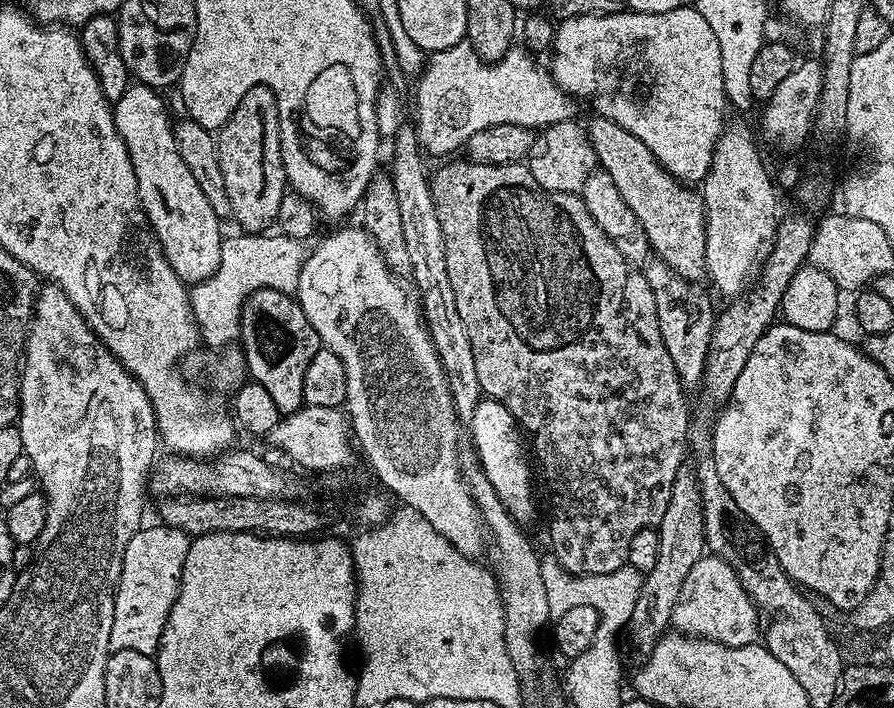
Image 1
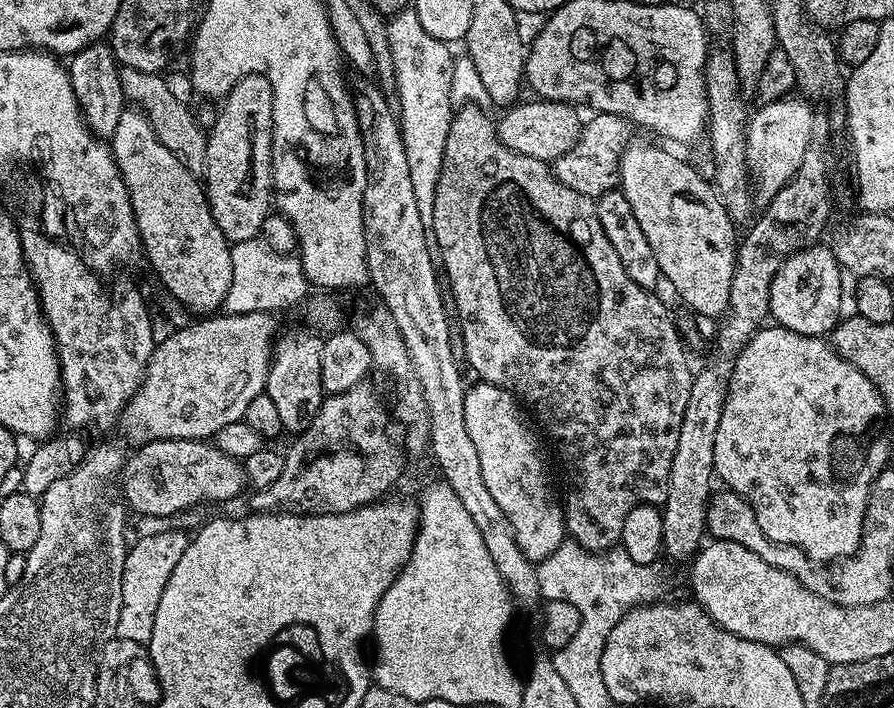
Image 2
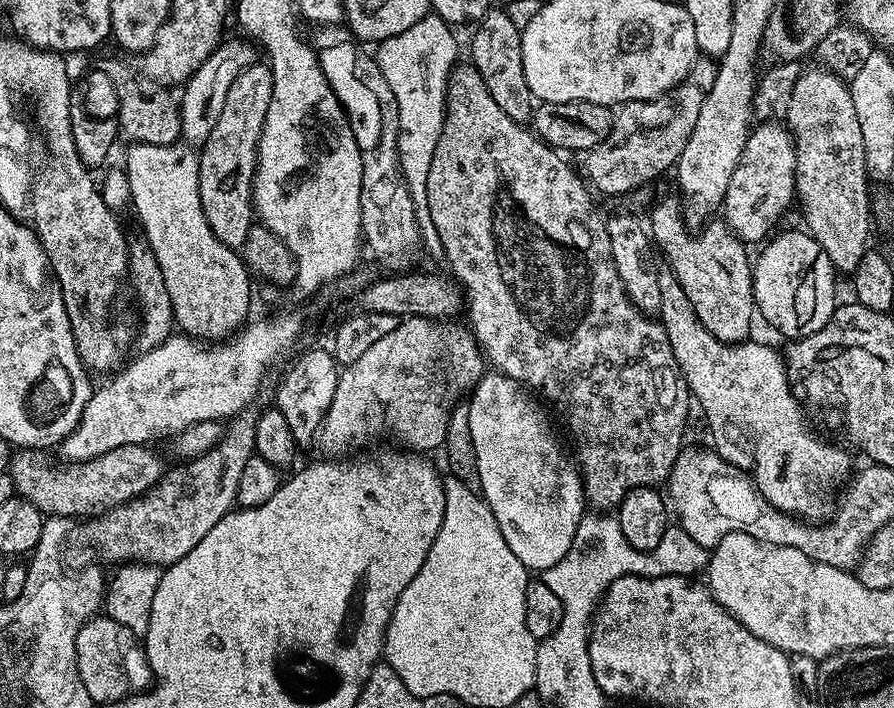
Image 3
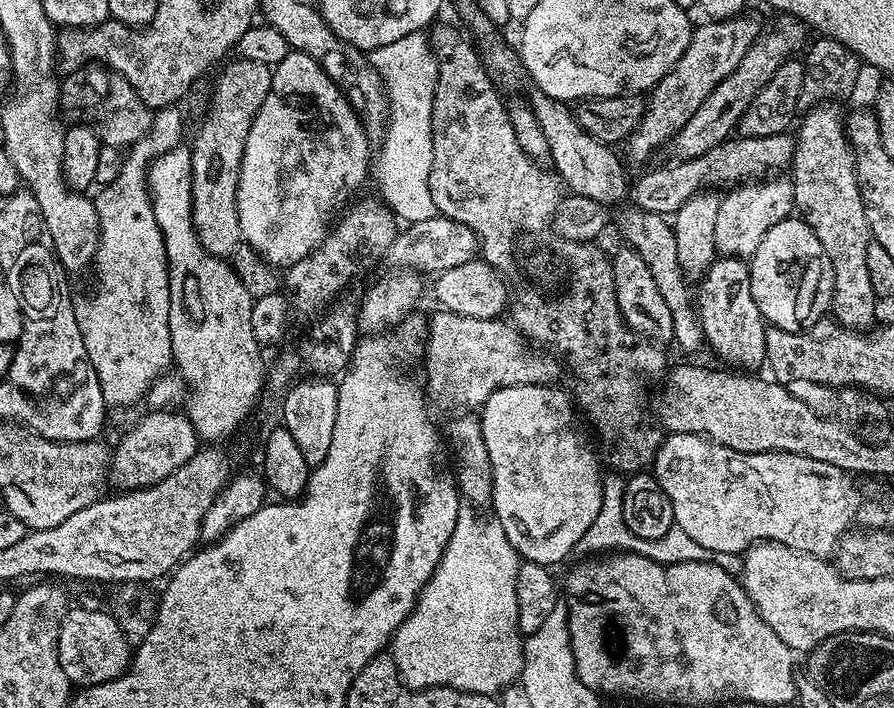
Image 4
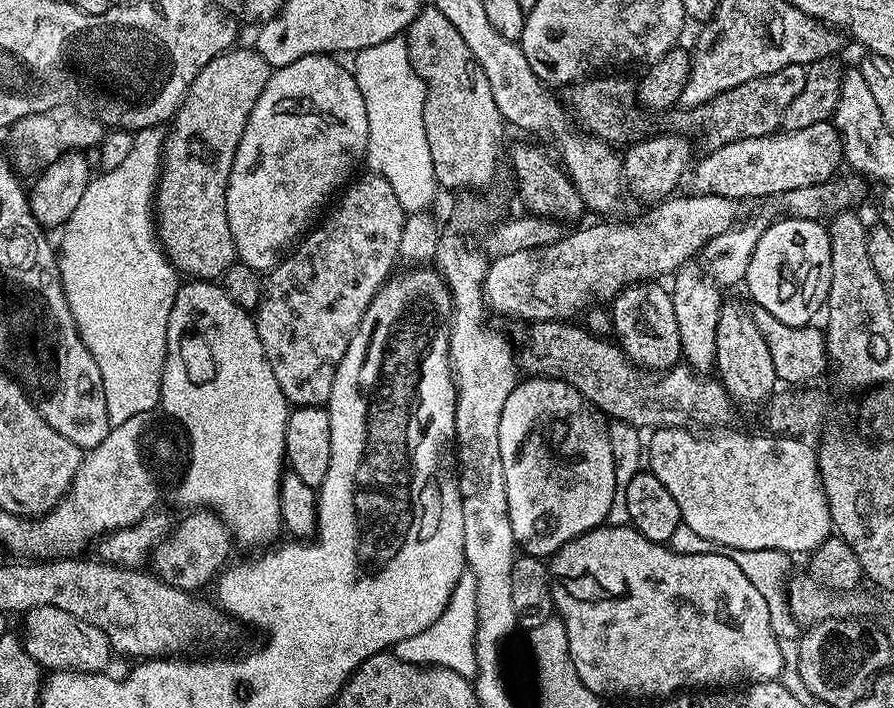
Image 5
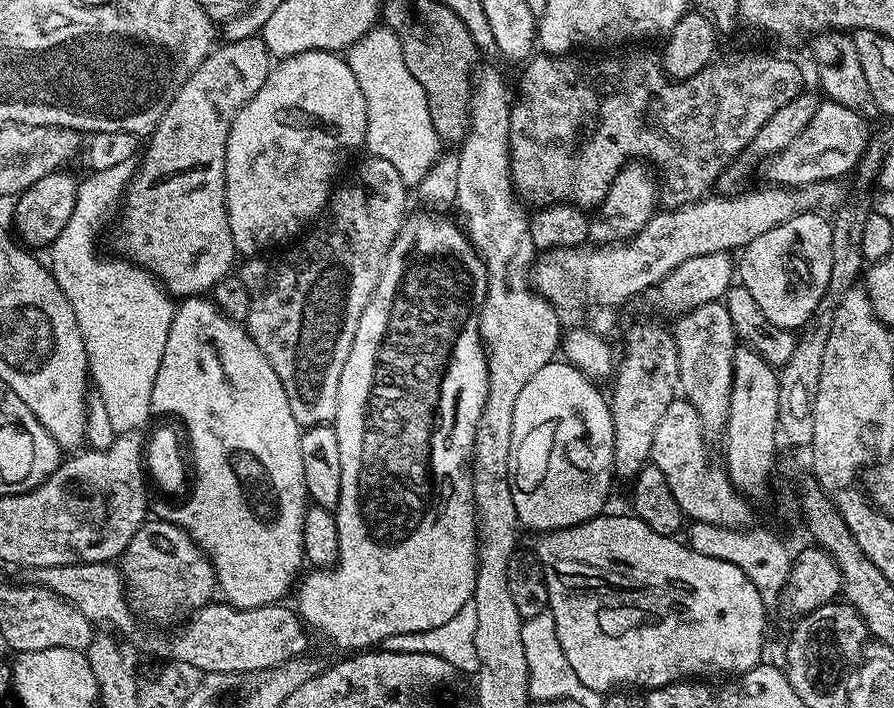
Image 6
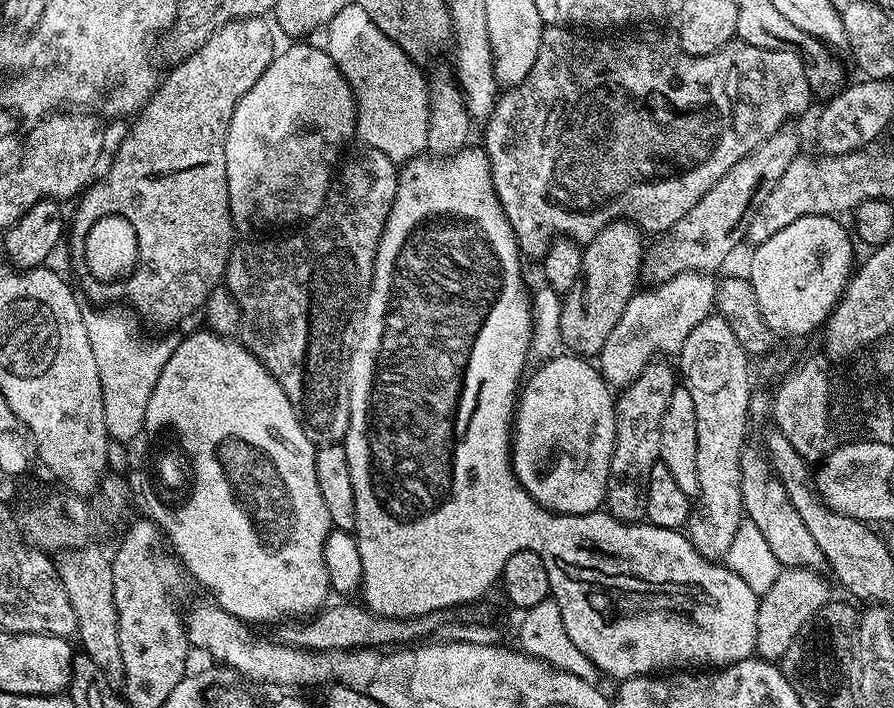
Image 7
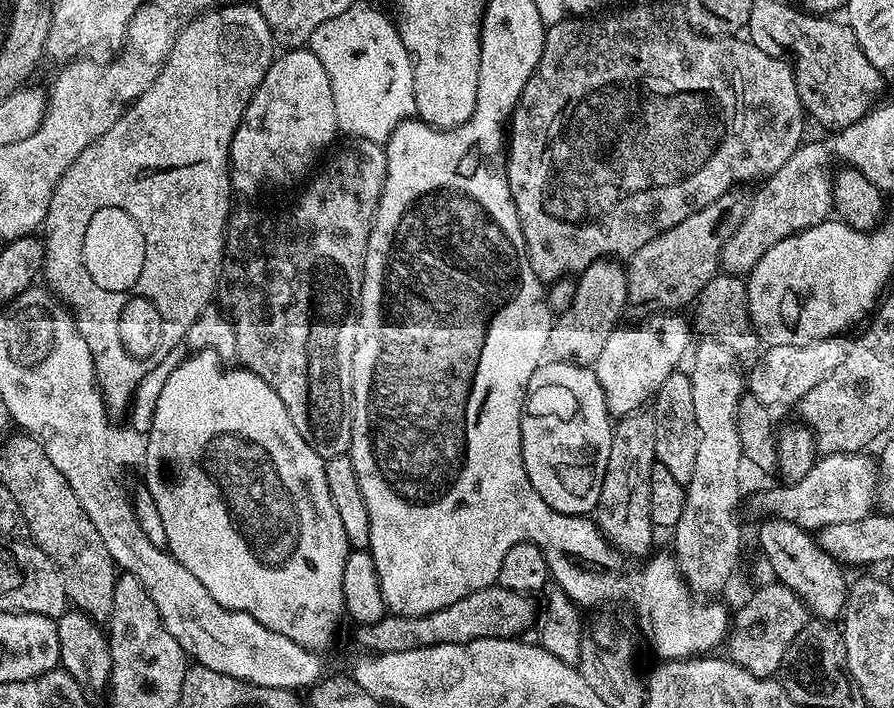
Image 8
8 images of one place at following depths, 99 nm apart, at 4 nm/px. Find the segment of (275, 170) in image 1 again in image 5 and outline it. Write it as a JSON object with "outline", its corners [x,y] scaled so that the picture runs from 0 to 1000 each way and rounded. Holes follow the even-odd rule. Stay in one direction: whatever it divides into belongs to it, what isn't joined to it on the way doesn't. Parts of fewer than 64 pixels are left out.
{"outline":[[[261,65],[236,85],[221,105],[221,110],[217,110],[210,124],[210,134],[201,145],[201,154],[191,165],[192,182],[189,179],[183,194],[183,225],[172,278],[174,331],[198,386],[211,384],[209,388],[220,395],[240,397],[249,391],[251,383],[265,366],[257,314],[253,308],[253,263],[271,184],[275,184],[275,172],[289,138],[294,136],[302,106],[300,89],[285,66],[268,66]]]}

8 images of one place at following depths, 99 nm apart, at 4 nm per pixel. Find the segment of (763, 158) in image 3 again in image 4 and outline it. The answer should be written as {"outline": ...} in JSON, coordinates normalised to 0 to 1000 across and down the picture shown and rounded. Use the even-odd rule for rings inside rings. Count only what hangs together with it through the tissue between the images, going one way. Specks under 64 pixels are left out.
{"outline":[[[846,251],[809,273],[803,291],[803,309],[799,318],[799,342],[806,363],[841,363],[848,347],[852,347],[852,336],[857,336],[857,325],[861,325],[861,319],[870,319],[870,314],[880,311],[887,304],[885,253],[859,253]]]}

